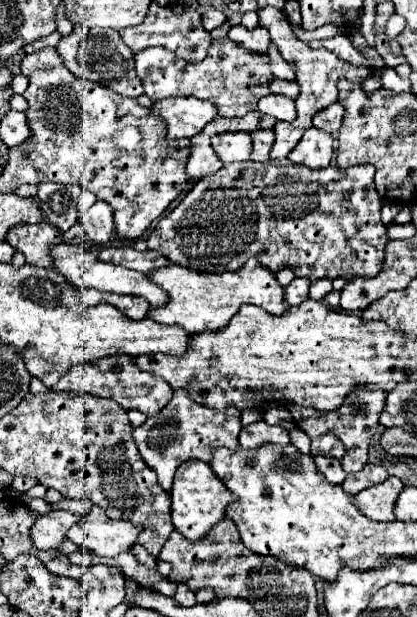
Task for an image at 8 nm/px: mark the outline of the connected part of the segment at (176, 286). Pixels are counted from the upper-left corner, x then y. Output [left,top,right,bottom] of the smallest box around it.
[148,258,288,334]

